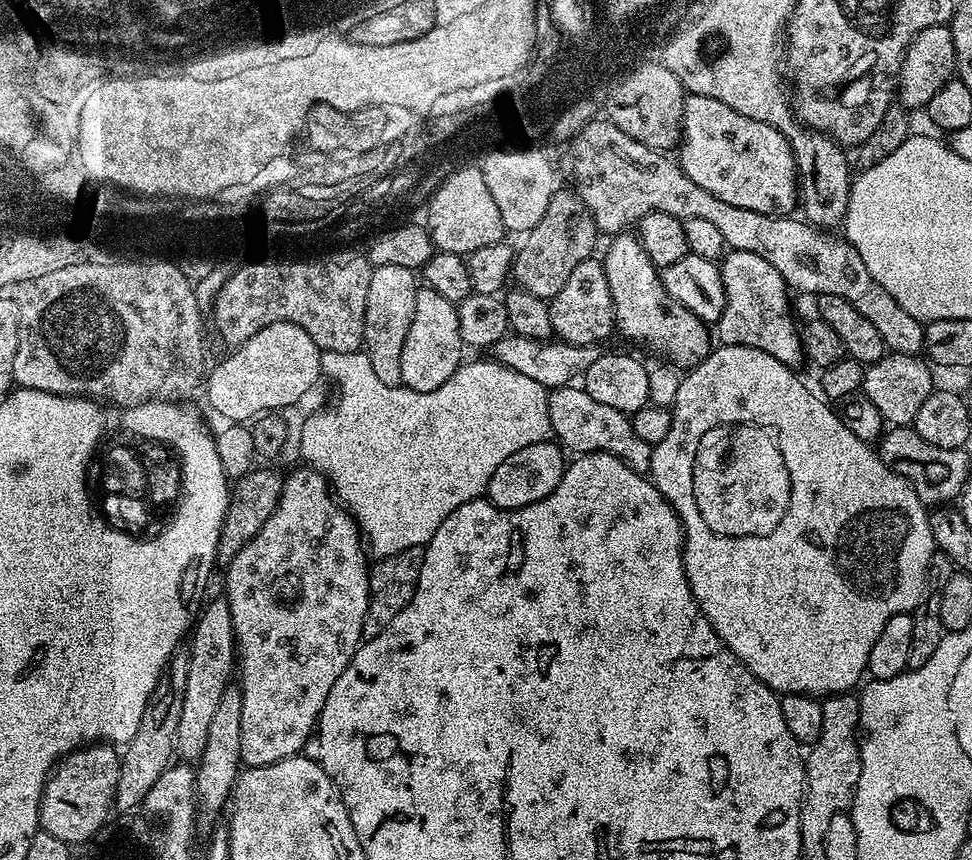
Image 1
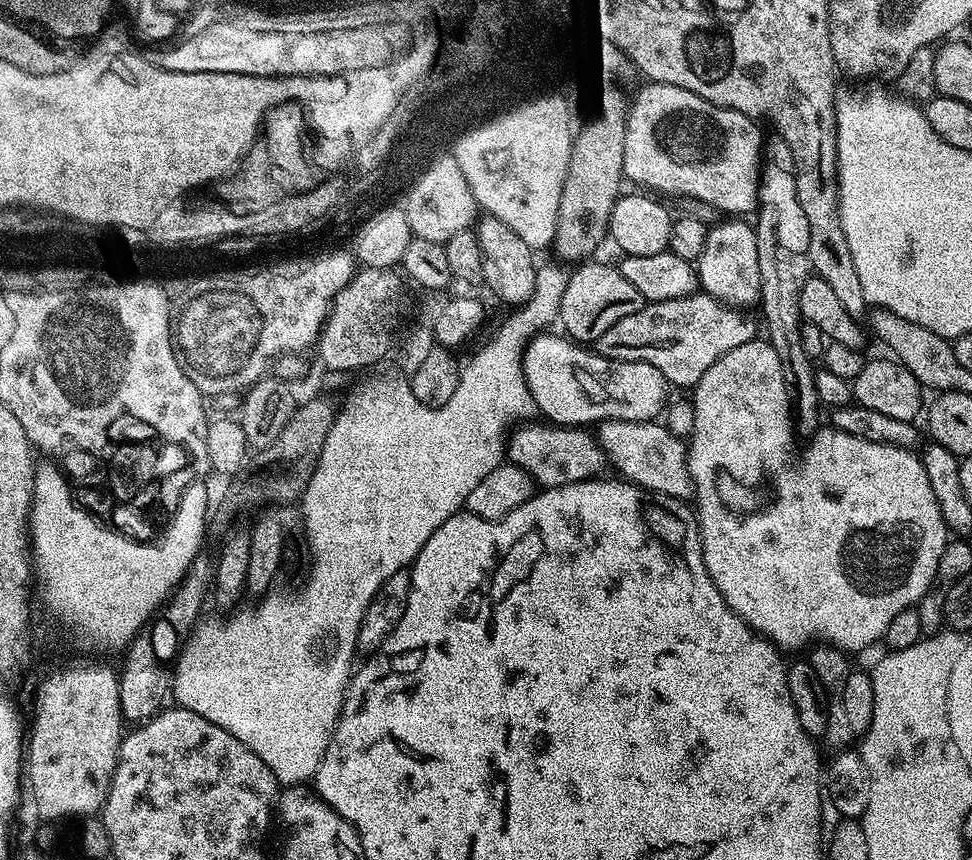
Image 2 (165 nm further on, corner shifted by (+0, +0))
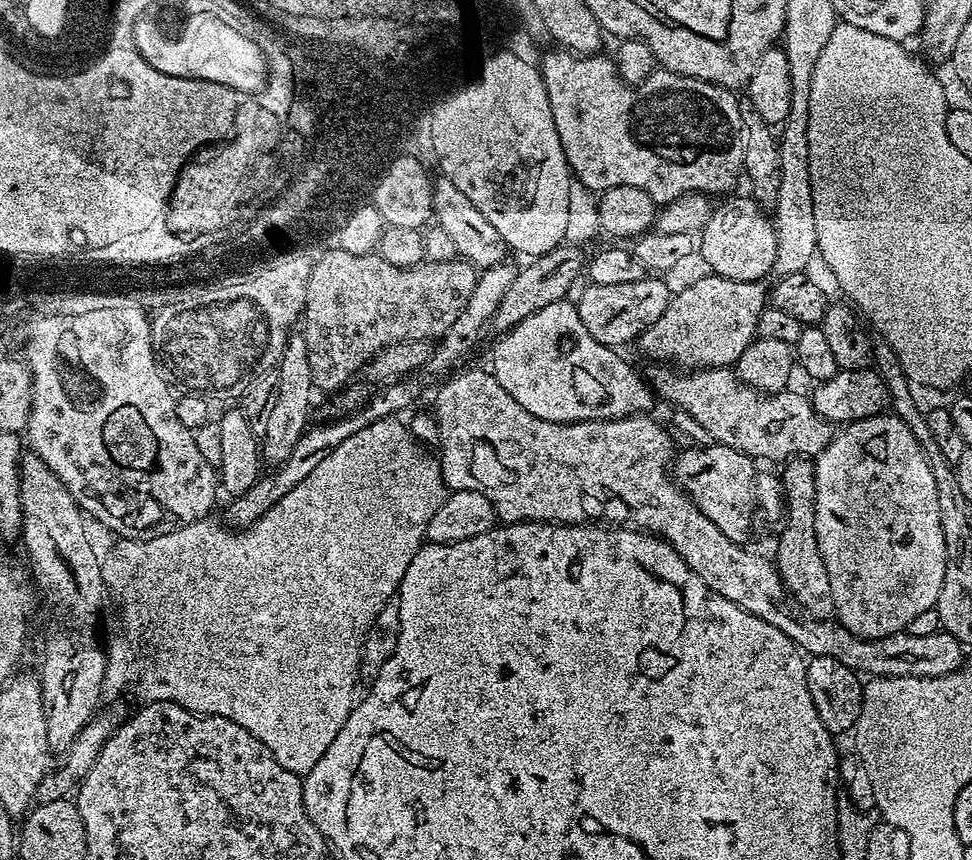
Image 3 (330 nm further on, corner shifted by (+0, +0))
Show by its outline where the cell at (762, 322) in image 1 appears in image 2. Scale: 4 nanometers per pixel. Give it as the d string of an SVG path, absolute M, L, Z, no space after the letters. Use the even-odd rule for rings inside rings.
M724 218L713 223L706 234L706 246L699 260L695 261L700 288L715 300L741 310L747 309L747 304L755 305L760 298L756 230L744 220L747 219Z

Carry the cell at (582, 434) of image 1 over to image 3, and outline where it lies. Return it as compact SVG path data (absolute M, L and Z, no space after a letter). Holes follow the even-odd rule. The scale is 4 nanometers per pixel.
M715 442L705 445L702 448L688 448L682 453L679 451L672 468L673 477L698 506L698 510L701 510L722 534L726 534L736 543L745 543L748 528L754 524L753 516L758 505L762 504L774 510L776 496L783 496L779 477L775 473L758 470L757 461L733 447Z

